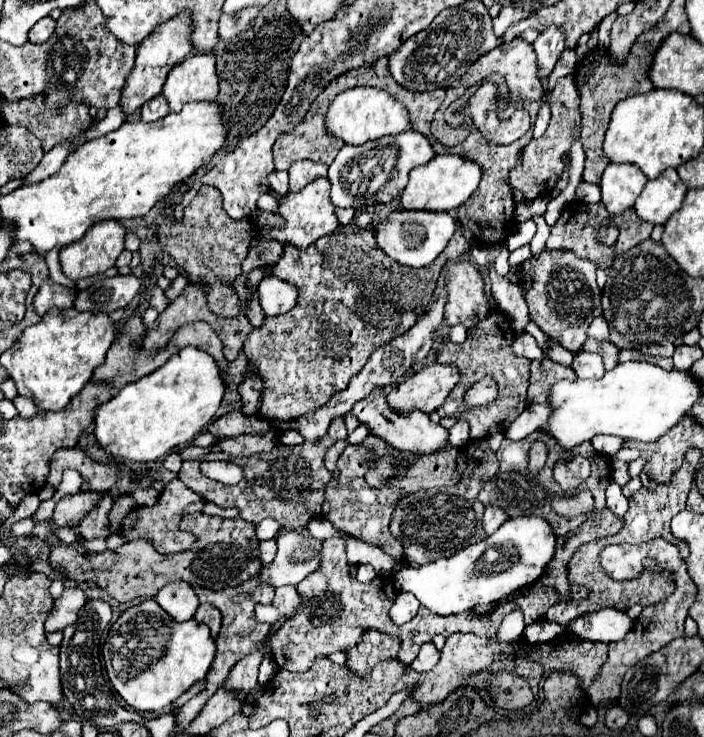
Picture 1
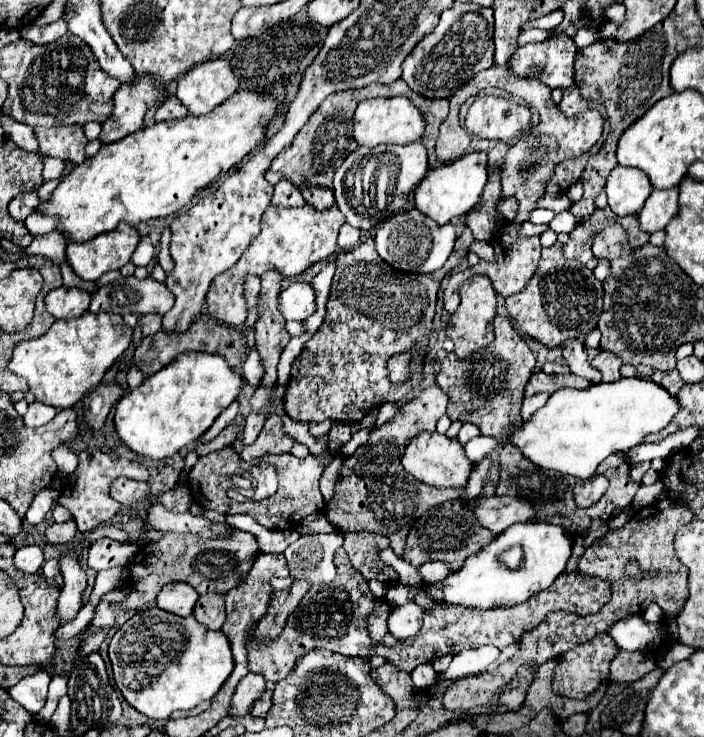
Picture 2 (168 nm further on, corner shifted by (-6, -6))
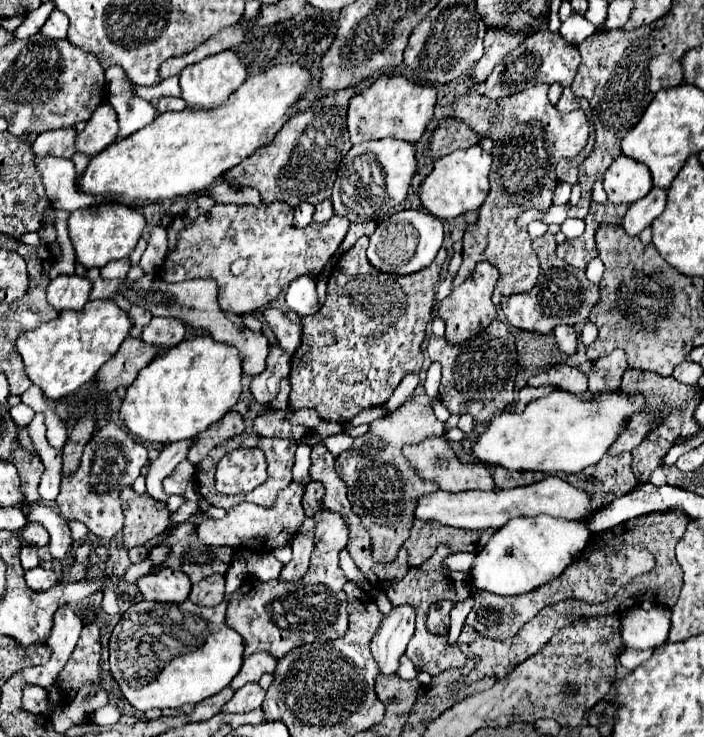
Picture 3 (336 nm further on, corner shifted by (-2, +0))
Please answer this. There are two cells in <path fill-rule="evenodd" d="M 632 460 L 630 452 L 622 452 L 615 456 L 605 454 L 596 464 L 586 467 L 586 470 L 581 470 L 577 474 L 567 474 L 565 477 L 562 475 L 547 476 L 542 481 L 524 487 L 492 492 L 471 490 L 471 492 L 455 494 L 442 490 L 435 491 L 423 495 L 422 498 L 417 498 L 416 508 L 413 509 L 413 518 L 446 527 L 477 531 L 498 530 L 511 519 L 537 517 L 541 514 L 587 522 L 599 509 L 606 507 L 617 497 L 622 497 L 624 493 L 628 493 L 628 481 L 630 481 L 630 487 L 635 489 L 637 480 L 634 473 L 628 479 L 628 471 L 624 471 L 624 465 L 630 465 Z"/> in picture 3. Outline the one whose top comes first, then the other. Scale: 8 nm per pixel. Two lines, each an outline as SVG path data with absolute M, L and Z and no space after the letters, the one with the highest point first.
M622 452L615 456L605 454L596 464L586 467L586 470L577 474L567 474L565 477L571 485L591 494L592 510L597 512L617 497L628 493L628 481L630 487L635 489L637 480L634 473L628 479L628 471L624 471L624 465L630 465L632 460L630 452Z
M562 475L547 476L542 481L519 488L500 489L492 492L447 493L435 491L417 498L413 518L422 522L466 530L498 530L517 517L537 517L546 514L551 517L587 522L595 515L591 506L591 494L571 485Z

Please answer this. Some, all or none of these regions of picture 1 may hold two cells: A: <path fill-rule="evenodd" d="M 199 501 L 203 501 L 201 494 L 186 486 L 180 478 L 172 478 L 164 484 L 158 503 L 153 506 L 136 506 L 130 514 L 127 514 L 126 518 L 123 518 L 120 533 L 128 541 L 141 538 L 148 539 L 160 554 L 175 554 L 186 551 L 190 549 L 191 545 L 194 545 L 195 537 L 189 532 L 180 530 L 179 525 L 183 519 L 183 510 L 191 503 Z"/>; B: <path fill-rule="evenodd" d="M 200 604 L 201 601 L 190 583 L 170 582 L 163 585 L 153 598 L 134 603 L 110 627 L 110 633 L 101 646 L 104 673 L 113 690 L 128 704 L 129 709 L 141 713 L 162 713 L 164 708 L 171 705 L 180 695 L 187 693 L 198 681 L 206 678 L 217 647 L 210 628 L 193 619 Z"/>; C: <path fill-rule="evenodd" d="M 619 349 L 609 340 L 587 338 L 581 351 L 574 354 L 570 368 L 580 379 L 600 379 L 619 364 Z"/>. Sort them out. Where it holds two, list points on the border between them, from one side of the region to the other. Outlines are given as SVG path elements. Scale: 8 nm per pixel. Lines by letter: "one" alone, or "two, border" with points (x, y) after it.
A: one
B: two, border (153, 597), (176, 620), (181, 621), (192, 618)
C: two, border (582, 350), (597, 352), (607, 369)

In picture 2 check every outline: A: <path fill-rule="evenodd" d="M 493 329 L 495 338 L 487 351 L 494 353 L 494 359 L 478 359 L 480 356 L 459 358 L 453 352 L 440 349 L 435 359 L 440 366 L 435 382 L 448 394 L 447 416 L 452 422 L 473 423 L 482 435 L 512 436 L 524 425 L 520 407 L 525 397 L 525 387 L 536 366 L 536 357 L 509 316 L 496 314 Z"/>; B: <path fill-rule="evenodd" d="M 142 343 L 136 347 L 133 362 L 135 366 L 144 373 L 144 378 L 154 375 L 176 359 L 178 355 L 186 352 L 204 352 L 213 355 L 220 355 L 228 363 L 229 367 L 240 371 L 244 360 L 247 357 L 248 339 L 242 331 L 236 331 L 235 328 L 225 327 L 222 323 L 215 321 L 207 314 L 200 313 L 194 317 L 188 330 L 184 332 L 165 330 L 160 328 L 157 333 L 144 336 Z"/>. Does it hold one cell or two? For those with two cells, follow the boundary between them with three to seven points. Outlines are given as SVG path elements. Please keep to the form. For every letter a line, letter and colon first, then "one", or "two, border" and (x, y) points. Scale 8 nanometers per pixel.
A: one
B: one

